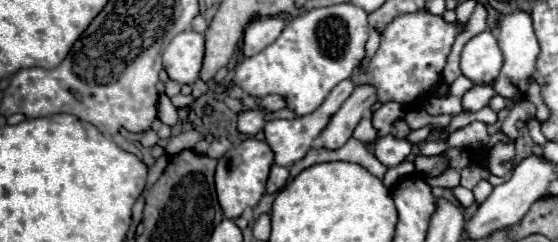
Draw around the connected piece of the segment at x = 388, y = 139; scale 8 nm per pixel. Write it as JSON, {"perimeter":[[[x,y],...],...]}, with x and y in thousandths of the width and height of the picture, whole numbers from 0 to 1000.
{"perimeter":[[[701,554],[679,570],[679,587],[672,603],[676,661],[683,678],[690,678],[694,694],[704,694],[704,686],[719,678],[733,636],[737,636],[737,595],[729,579],[711,579]]]}

